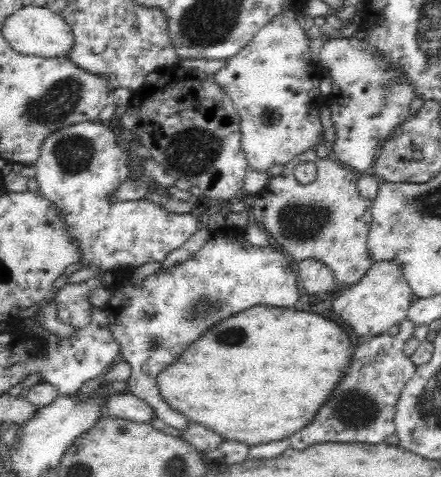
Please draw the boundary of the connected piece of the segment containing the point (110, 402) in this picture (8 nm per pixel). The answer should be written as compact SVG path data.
M128 391L106 397L105 410L109 416L137 423L148 423L151 418L157 417L152 408Z

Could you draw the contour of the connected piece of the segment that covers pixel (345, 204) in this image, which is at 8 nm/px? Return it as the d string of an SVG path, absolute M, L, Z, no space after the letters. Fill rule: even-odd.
M308 150L307 152L302 152L300 156L296 156L293 160L290 160L288 164L284 165L283 171L280 175L273 176L269 179L266 188L256 194L256 201L250 207L252 210L252 216L254 216L254 222L256 222L262 229L266 231L269 240L272 244L277 247L281 252L283 252L287 257L292 260L292 262L300 262L301 260L306 259L316 259L320 262L328 265L328 268L332 269L332 273L334 273L334 277L336 277L336 284L340 284L342 286L348 286L352 284L356 284L366 273L367 270L374 263L372 262L372 257L370 257L370 251L368 251L367 240L369 237L369 231L372 225L372 213L371 206L372 200L362 197L358 188L356 187L356 182L361 177L361 173L353 171L352 169L346 169L339 162L332 162L328 157L319 158L313 150ZM304 162L314 162L317 167L317 175L316 178L310 183L303 185L298 179L295 177L295 168L300 166Z

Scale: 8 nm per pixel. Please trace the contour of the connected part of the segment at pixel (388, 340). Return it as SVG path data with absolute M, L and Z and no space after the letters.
M404 319L399 323L399 333L395 336L380 334L371 337L366 344L355 346L354 358L340 382L340 388L332 394L332 400L320 408L316 420L290 436L290 447L306 450L312 444L336 442L340 444L384 443L386 436L395 434L395 412L398 399L406 383L416 373L412 359L403 353L404 343L412 338L414 323Z

